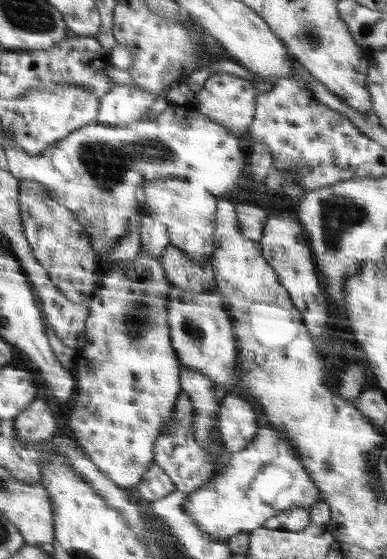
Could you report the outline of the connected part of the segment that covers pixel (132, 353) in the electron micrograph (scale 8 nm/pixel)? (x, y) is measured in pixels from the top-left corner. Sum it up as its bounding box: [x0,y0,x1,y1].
[66,248,183,488]

